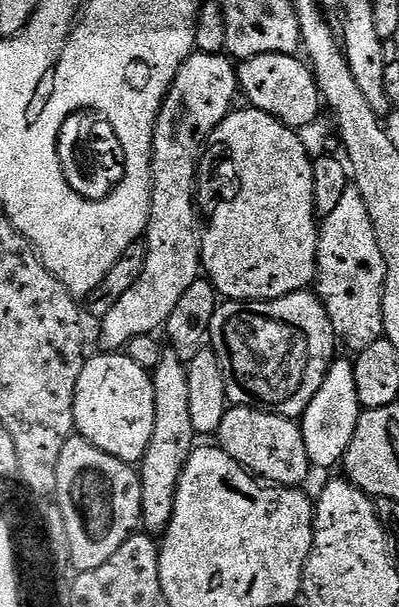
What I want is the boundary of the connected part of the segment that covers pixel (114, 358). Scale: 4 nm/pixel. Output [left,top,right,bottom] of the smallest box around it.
[75,352,154,464]

